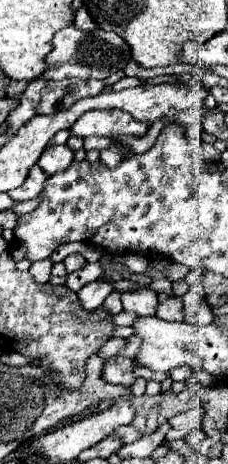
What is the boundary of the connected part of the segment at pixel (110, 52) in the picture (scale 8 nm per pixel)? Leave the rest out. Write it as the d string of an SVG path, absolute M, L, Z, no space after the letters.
M68 26L60 32L56 32L54 40L54 50L48 54L48 70L42 74L44 80L64 80L64 78L98 78L106 80L110 74L124 70L124 66L132 60L132 50L128 44L116 36L116 32L104 32L104 30L94 30L94 32L82 32L74 26Z

